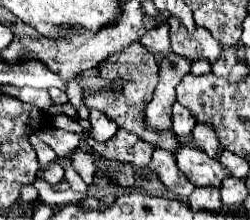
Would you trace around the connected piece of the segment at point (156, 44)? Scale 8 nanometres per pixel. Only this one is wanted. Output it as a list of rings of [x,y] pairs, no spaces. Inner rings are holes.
[[[161,23],[157,29],[151,29],[147,35],[141,37],[141,45],[145,45],[155,55],[167,55],[169,47],[169,25]]]

